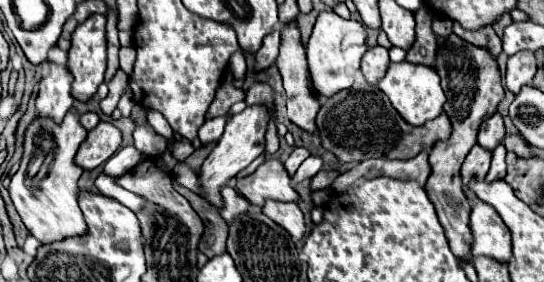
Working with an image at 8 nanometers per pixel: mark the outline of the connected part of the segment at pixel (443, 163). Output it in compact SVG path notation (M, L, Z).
M449 34L445 40L439 42L435 54L435 70L441 76L443 92L447 94L447 102L443 110L453 120L453 134L447 142L435 144L429 154L431 176L427 180L427 196L433 202L439 222L445 228L451 252L463 260L469 260L469 244L473 242L469 232L469 216L471 204L465 198L463 182L459 168L469 152L469 148L477 142L477 132L481 122L495 114L499 102L505 98L505 88L501 82L501 72L497 66L497 58L483 46L475 46L457 34Z

